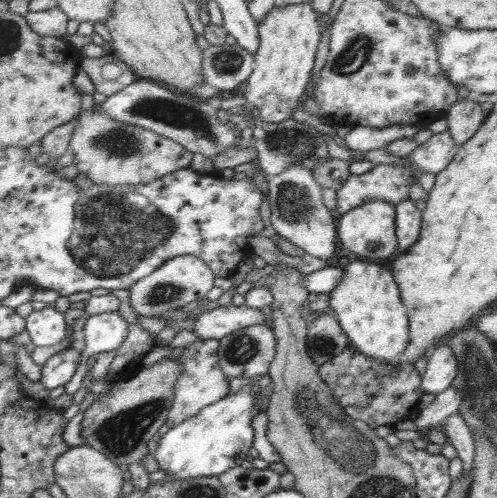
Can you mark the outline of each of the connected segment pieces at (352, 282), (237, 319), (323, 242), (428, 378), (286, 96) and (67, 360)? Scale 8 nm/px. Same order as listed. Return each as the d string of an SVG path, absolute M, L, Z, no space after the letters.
M351 258L344 264L344 278L342 282L330 292L330 307L335 311L335 319L342 325L342 331L346 333L350 343L354 344L364 356L379 363L390 362L402 352L406 352L410 344L410 329L408 329L409 319L406 308L400 297L400 289L391 272L380 263L368 261L366 259Z
M230 304L196 316L192 331L198 334L199 339L220 340L240 328L256 324L268 324L262 310L246 305Z
M295 165L281 174L266 176L268 181L268 204L270 205L270 224L277 236L288 240L298 250L324 262L336 256L337 216L323 202L323 188L313 178L313 172L303 165Z
M438 344L428 354L426 371L421 376L424 393L439 395L451 386L458 372L456 356L448 344Z
M290 4L274 8L258 23L259 47L255 54L256 66L252 74L238 88L260 119L268 123L292 119L302 94L310 82L314 58L322 32L317 13L310 4Z
M71 346L46 360L40 372L40 382L45 386L45 392L64 386L74 376L80 364L80 355L81 352Z

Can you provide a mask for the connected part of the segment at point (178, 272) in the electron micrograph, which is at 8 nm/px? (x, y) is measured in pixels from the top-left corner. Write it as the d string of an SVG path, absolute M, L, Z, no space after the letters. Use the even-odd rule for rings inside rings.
M191 255L170 258L150 276L140 278L136 284L128 288L131 309L137 315L144 315L144 317L160 317L162 312L170 308L182 308L201 299L211 288L214 288L216 277L201 258Z

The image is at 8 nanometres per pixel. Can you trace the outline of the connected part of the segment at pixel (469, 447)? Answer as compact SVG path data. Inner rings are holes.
M459 411L448 417L441 426L447 436L447 442L458 451L458 458L462 460L462 474L471 472L475 458L475 444L472 432Z

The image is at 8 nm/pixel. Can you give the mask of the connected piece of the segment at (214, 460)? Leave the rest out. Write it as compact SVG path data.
M267 374L263 375L260 380L256 379L235 394L228 394L218 402L204 407L184 422L170 426L156 442L154 452L154 459L167 474L164 481L217 476L249 459L254 442L252 418L265 410L269 398L262 395L262 390L270 384L271 378Z

